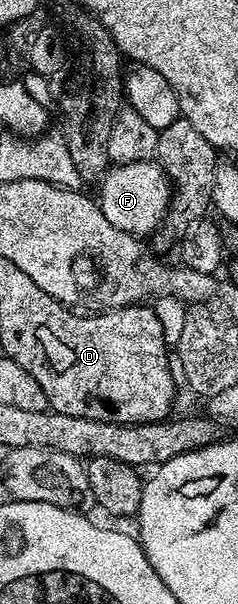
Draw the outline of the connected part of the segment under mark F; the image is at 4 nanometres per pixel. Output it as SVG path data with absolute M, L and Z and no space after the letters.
M156 159L112 165L99 182L98 188L98 204L106 220L118 227L118 231L126 231L131 237L141 239L155 233L164 224L174 196L173 186Z

